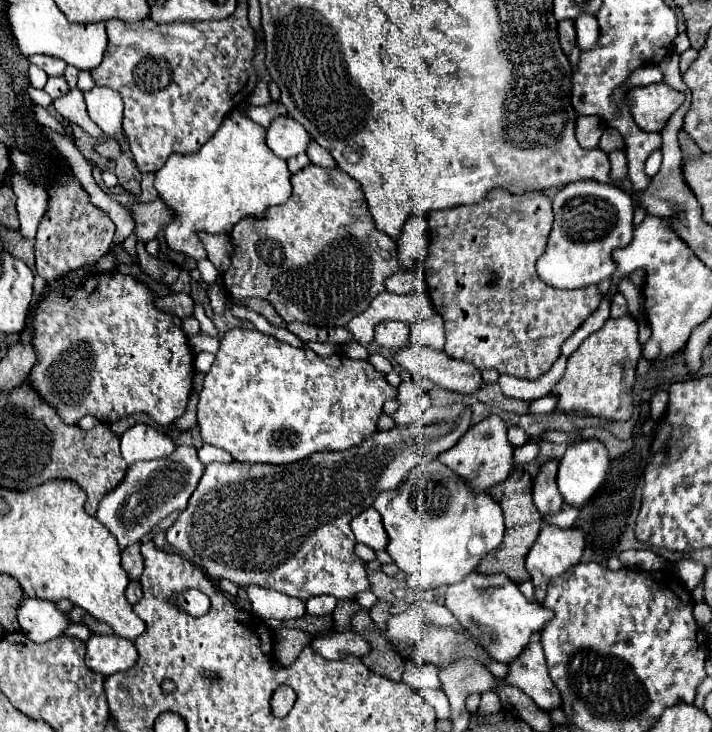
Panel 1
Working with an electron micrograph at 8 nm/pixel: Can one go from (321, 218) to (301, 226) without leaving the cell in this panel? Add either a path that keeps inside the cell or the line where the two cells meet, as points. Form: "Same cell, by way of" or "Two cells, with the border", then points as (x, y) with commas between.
Same cell, by way of (309, 218)

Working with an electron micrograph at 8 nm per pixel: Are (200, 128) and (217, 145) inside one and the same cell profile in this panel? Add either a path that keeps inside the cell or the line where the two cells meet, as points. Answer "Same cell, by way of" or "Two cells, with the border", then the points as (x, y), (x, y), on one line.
Two cells, with the border (162, 167), (172, 154), (193, 154), (198, 152), (220, 129), (224, 118), (227, 118), (228, 114), (232, 113), (232, 110), (240, 109)

